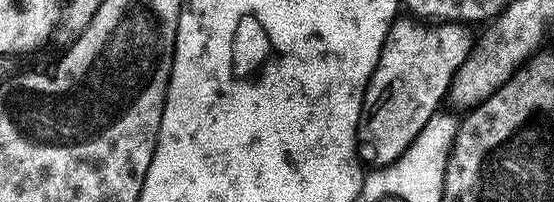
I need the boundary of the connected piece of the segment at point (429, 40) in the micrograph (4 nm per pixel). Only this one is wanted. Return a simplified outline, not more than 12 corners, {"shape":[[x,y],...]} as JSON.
{"shape":[[397,19],[357,142],[394,164],[474,48],[460,23]]}

